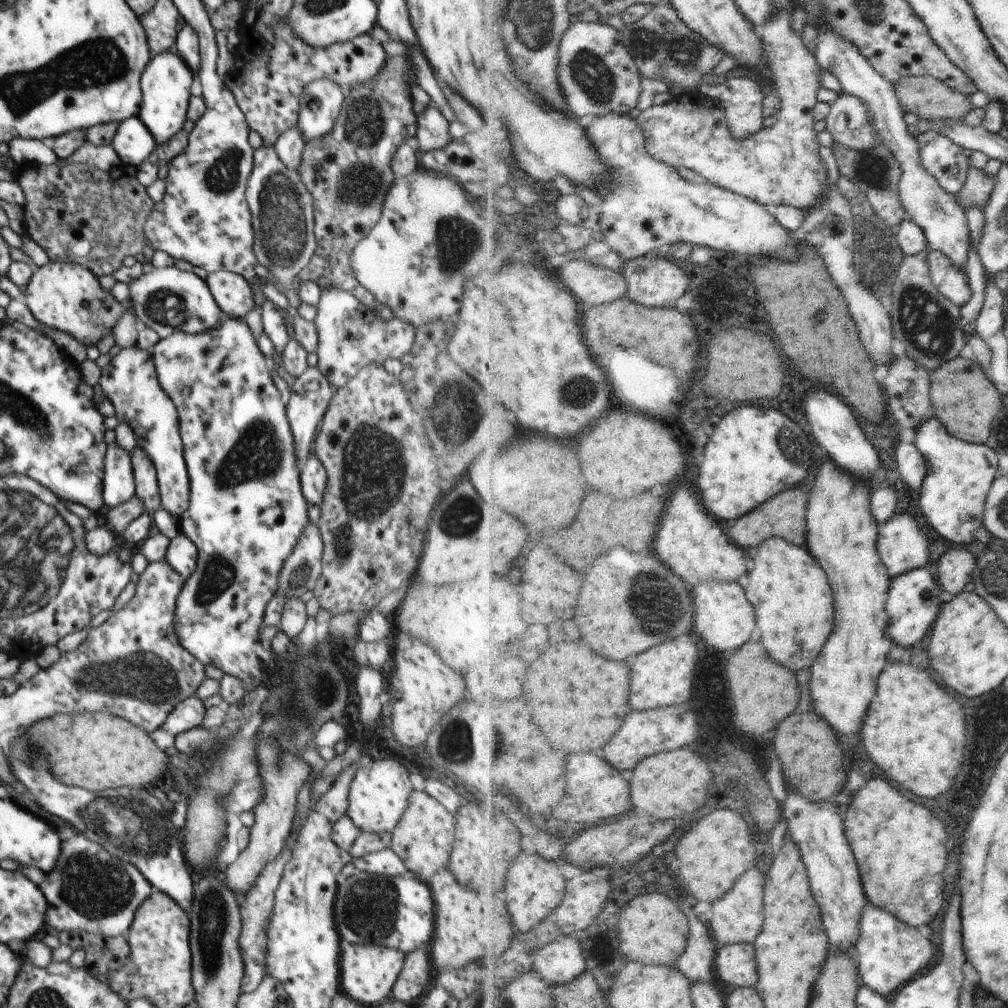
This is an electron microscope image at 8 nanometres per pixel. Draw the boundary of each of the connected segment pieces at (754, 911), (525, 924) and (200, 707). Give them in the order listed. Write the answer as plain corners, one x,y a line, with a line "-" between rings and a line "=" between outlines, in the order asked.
752,868
750,872
746,872
738,880
736,888
714,904
709,925
713,938
720,942
722,948
726,945
756,942
758,940
758,936
760,936
760,932
764,928
764,922
766,922
766,914
764,914
766,884
768,884
768,880
766,880
764,872
760,868
=
528,850
518,856
518,860
508,872
508,906
514,918
515,931
528,933
540,927
554,912
563,904
567,896
569,881
562,874
560,866
556,861
547,860
542,854
=
193,695
176,704
160,728
168,731
172,736
187,732
200,726
206,710
203,702

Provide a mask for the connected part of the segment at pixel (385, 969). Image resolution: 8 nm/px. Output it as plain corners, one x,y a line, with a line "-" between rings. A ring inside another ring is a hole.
345,939
339,941
339,984
341,991
354,1001
368,1007
390,999
391,989
403,968
405,954
386,946
353,944

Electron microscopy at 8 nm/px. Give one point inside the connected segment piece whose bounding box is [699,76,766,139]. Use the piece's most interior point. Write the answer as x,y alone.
744,98

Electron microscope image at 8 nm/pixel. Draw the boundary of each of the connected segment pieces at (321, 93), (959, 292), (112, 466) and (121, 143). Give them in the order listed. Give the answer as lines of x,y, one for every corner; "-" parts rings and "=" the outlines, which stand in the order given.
330,80
309,83
298,100
297,130
306,143
332,131
340,115
345,92
=
942,252
928,254
931,282
945,298
962,307
971,301
971,288
964,269
957,268
=
115,442
107,444
103,461
103,504
113,508
135,496
135,481
131,456
122,451
=
137,116
119,124
110,145
113,152
120,158
123,168
129,165
140,168
140,165
158,147

